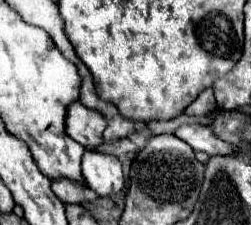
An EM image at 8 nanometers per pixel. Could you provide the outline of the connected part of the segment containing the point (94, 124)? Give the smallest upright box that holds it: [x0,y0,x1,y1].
[66,102,106,150]

